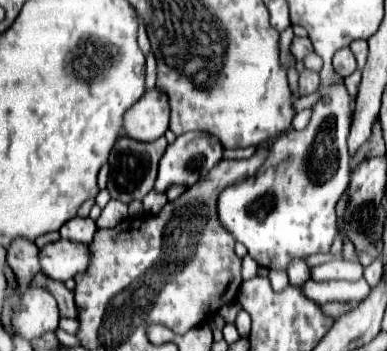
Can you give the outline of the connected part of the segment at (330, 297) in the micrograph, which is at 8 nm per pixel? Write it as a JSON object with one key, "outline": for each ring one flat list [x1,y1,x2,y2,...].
{"outline":[[309,279,303,285,303,293,315,303,329,301,355,301,359,303,369,295,369,285,365,279,359,281,313,281]]}

